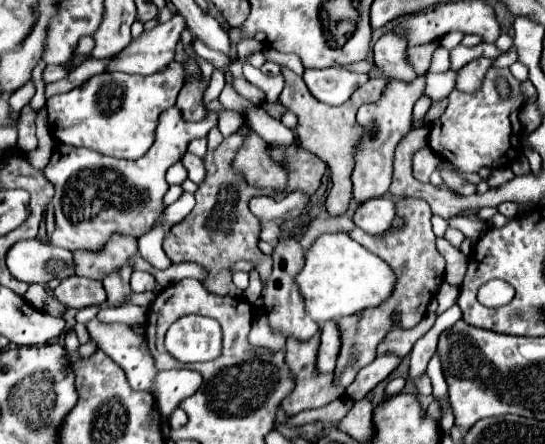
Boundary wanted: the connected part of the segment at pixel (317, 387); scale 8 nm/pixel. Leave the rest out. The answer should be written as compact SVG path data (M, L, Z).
M319 333L309 339L309 341L297 341L297 339L287 339L287 347L285 347L285 363L291 371L291 377L295 381L295 387L293 387L293 393L287 395L281 403L279 403L279 409L283 409L283 413L287 417L293 417L305 409L317 409L317 407L323 407L327 403L331 403L333 399L339 399L339 397L345 397L345 391L335 387L333 385L333 375L327 373L327 375L317 375L315 373L315 355L317 355L317 347L319 347Z

